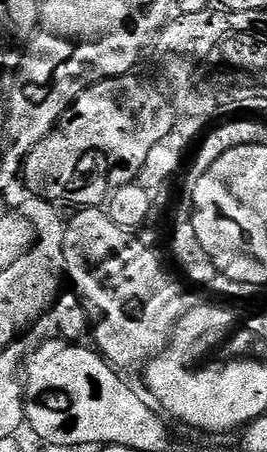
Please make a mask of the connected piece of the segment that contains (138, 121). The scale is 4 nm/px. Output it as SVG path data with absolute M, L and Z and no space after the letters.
M138 76L108 78L88 86L77 97L73 107L65 113L56 128L43 140L43 144L35 147L35 152L27 156L23 171L23 186L35 198L43 198L46 202L60 203L60 198L70 202L73 208L97 208L110 197L114 187L126 186L138 177L151 148L159 141L166 139L175 130L179 115L168 93L156 90L149 82Z

